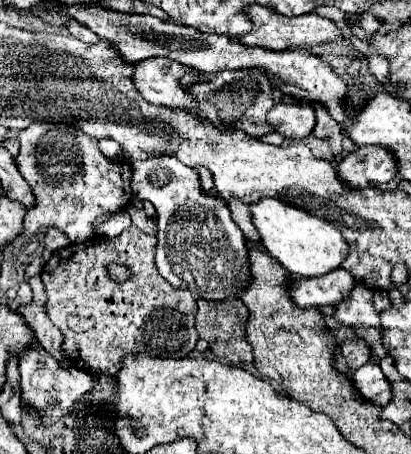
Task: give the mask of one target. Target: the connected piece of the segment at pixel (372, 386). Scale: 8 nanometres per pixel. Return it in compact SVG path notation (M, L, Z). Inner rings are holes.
M367 363L367 365L359 367L357 371L351 371L349 379L353 381L353 387L365 401L369 401L373 405L381 405L381 407L385 407L385 403L389 403L391 387L377 363Z

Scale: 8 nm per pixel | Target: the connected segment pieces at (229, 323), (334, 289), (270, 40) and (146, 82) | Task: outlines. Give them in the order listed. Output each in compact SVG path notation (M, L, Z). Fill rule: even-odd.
M197 299L199 313L195 317L195 329L201 339L209 343L209 349L219 361L241 365L241 363L253 363L253 347L245 339L245 319L249 317L247 307L241 299L223 299L223 301L205 301Z
M343 269L331 271L329 275L321 275L317 279L295 279L295 275L291 275L289 297L299 307L337 305L345 295L351 293L353 283L353 275Z
M249 5L245 7L245 13L249 15L253 27L249 33L245 35L239 35L237 41L241 41L243 45L247 47L265 47L265 49L275 49L275 51L281 51L281 49L287 49L287 47L315 47L319 43L327 43L327 41L333 41L335 37L341 35L341 29L327 17L321 17L317 13L307 13L307 15L301 15L301 17L285 17L285 15L279 15L275 13L273 9L269 7L263 7L263 5Z
M153 57L137 63L131 79L137 91L149 103L167 105L173 109L187 109L195 105L195 99L179 85L185 73L193 73L193 69L181 67L179 63L173 63L165 57Z

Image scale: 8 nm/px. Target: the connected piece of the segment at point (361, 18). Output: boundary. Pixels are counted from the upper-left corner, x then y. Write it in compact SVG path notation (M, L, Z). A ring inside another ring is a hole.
M363 13L363 15L355 15L355 19L353 19L353 23L357 25L357 27L361 27L367 35L371 35L371 33L375 33L379 27L381 27L381 21L379 19L375 19L371 13Z

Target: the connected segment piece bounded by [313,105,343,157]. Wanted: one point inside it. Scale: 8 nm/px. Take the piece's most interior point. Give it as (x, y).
(326, 128)

